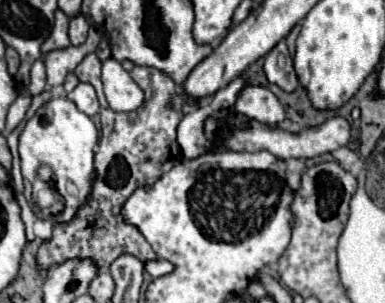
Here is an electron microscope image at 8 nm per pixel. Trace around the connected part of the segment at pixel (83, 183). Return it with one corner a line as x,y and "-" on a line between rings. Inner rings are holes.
52,98
48,104
44,104
24,126
20,134
20,166
24,176
24,188
30,200
32,184
36,178
36,172
40,166
48,164
54,170
54,182
58,194
64,198
64,210
54,218
54,224
70,222
78,208
88,200
92,192
92,184
96,180
96,168
94,168
94,146
98,144
98,130
90,116
82,114
74,102
68,98

